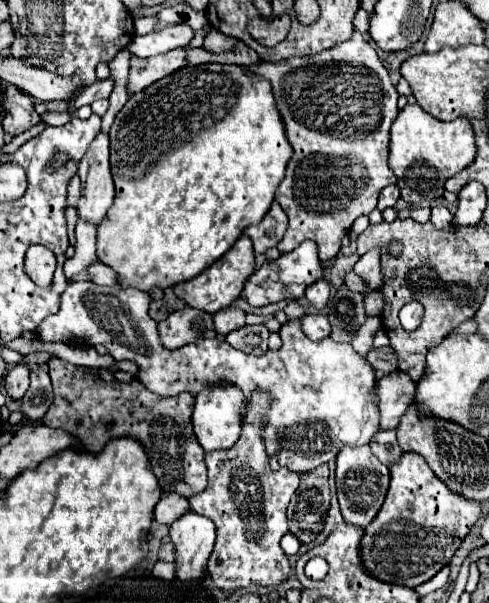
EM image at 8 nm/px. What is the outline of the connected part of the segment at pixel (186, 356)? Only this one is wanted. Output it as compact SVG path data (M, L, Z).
M72 280L68 282L66 290L60 296L60 310L54 316L48 316L42 320L42 324L36 328L36 336L42 342L68 342L68 344L80 344L86 342L90 346L104 344L108 352L116 360L134 360L140 368L138 380L154 394L158 396L176 396L180 392L198 394L204 386L214 384L216 380L226 380L236 384L244 396L250 400L250 394L258 388L268 390L274 396L272 408L268 412L268 424L264 428L264 440L266 450L272 456L278 448L280 452L280 466L286 466L294 472L310 472L316 470L320 464L336 458L342 446L362 446L368 444L372 434L378 432L378 406L374 400L376 390L376 374L372 364L354 352L352 344L334 342L332 338L312 342L302 332L300 320L288 320L280 328L282 348L276 352L266 352L262 356L248 356L242 350L232 348L228 342L220 340L196 340L192 344L182 346L180 350L166 350L160 344L156 322L148 316L148 304L150 296L136 288L110 288L94 284L92 280Z

